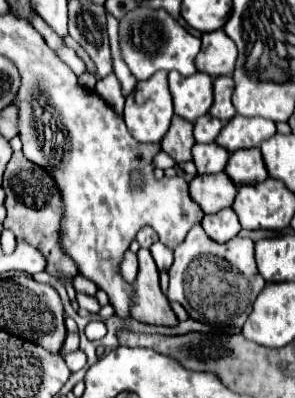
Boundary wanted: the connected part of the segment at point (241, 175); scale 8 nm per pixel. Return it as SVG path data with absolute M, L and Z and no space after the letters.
M258 148L252 150L236 150L236 154L230 156L230 162L226 166L226 174L232 178L236 186L244 184L256 184L264 182L268 178L262 154Z

